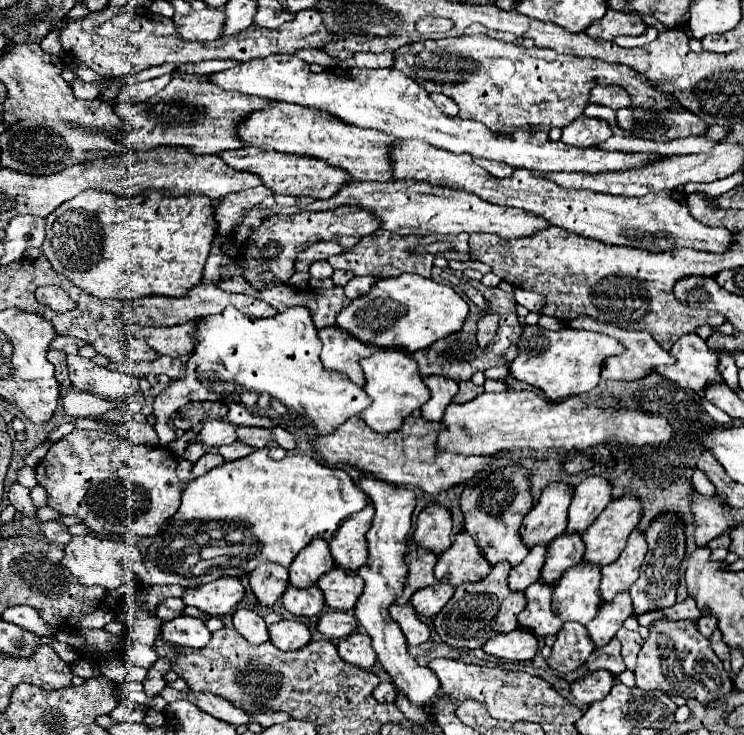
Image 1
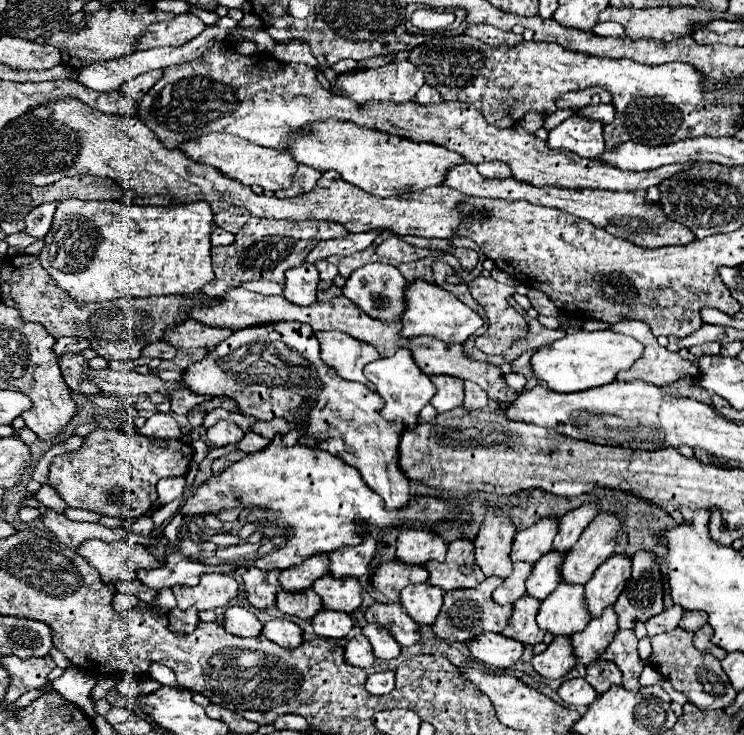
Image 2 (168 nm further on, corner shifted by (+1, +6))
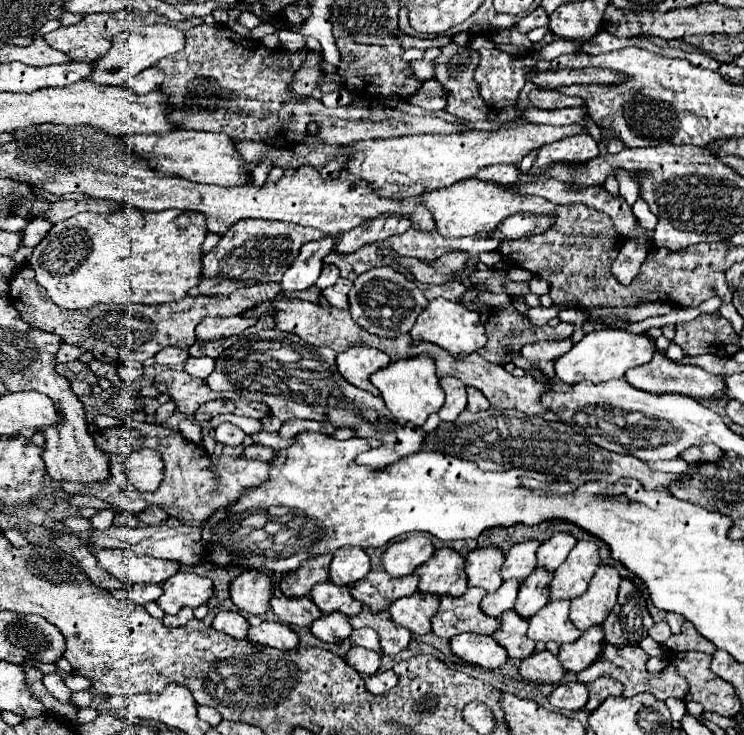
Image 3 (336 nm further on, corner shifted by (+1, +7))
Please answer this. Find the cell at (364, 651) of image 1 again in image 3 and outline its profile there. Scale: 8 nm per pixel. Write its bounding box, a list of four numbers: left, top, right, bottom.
[346,647,380,675]

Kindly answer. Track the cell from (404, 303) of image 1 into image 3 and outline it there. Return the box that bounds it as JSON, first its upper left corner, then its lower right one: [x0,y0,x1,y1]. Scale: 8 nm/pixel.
[410,297,486,357]

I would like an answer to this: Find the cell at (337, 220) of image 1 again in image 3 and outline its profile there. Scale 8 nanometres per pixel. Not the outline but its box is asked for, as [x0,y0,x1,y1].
[192,219,324,295]

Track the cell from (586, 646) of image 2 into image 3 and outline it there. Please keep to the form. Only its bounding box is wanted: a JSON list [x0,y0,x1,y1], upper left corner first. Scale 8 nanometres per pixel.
[558,625,604,673]

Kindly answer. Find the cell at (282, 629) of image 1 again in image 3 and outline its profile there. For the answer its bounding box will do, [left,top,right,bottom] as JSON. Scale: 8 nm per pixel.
[248,621,300,649]

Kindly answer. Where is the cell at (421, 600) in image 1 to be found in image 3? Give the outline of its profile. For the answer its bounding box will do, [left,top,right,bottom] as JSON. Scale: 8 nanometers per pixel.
[390,591,440,635]

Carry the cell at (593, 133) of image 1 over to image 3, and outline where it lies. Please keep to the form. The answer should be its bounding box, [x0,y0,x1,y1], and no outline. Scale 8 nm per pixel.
[536,133,598,167]

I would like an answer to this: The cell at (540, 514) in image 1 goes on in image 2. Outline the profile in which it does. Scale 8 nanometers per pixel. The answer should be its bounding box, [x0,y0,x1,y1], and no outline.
[510,518,558,562]

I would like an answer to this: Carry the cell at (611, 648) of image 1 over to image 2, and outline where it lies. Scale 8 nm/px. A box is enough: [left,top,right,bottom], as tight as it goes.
[586,662,622,694]

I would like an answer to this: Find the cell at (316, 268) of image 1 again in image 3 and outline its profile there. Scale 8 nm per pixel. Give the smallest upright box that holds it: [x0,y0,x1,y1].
[316,265,340,289]

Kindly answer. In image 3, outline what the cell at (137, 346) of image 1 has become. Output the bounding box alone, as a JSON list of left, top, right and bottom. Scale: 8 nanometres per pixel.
[154,347,190,367]

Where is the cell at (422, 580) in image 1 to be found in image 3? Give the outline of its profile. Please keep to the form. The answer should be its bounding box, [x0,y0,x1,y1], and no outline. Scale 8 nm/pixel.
[352,569,418,613]

